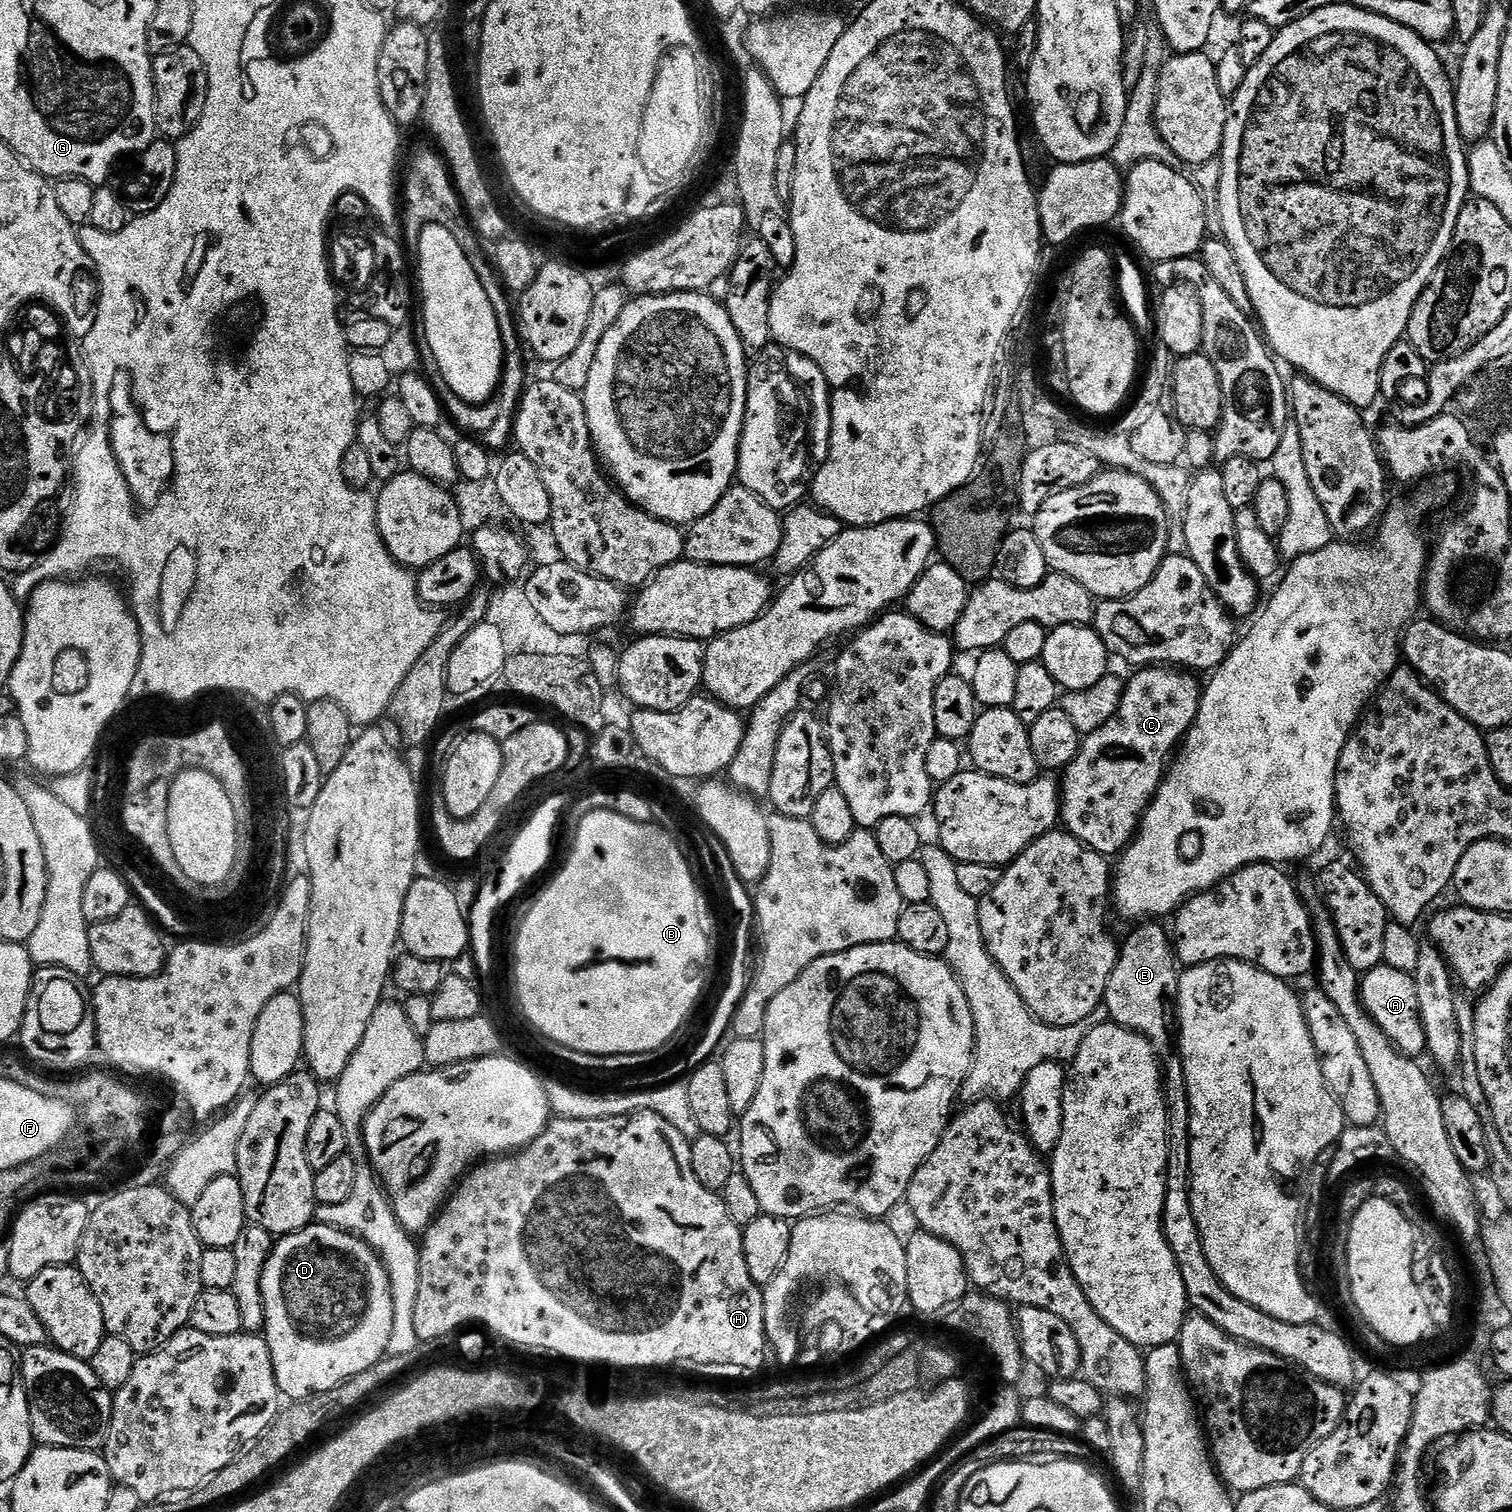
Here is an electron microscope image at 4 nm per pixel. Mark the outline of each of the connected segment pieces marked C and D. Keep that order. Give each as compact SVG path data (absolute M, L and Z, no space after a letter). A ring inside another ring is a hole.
M1144 666L1133 672L1114 715L1081 739L1078 754L1063 769L1064 780L1059 781L1063 827L1105 858L1119 857L1135 838L1144 812L1164 781L1170 757L1200 709L1202 684L1191 671Z
M313 1222L302 1230L291 1232L288 1236L279 1237L268 1256L268 1261L264 1263L260 1289L264 1303L264 1330L262 1335L264 1341L268 1344L270 1358L274 1362L274 1378L278 1382L281 1393L289 1401L307 1400L309 1396L315 1396L317 1392L334 1390L336 1384L341 1384L344 1380L362 1374L362 1370L370 1370L370 1366L374 1366L374 1362L384 1359L390 1346L390 1334L394 1330L394 1298L390 1290L390 1278L386 1266L381 1262L377 1252L361 1236L355 1236L353 1232L347 1232L329 1224Z

